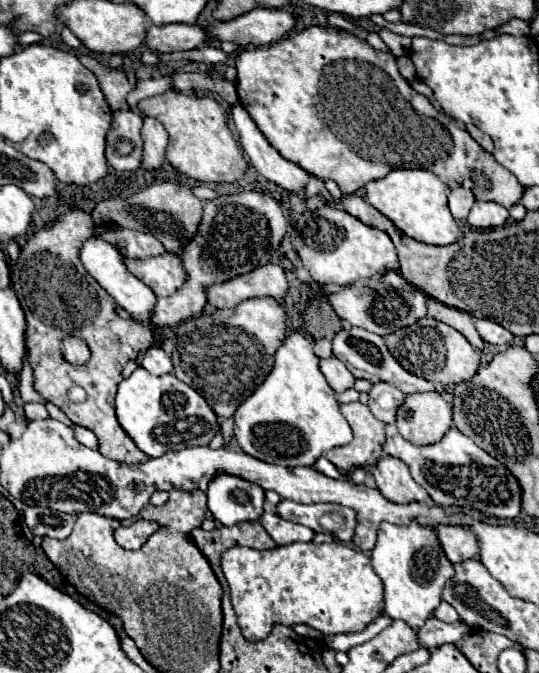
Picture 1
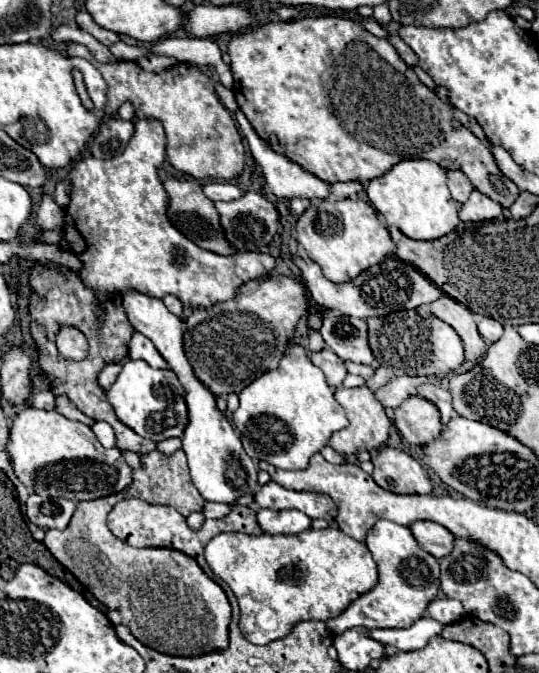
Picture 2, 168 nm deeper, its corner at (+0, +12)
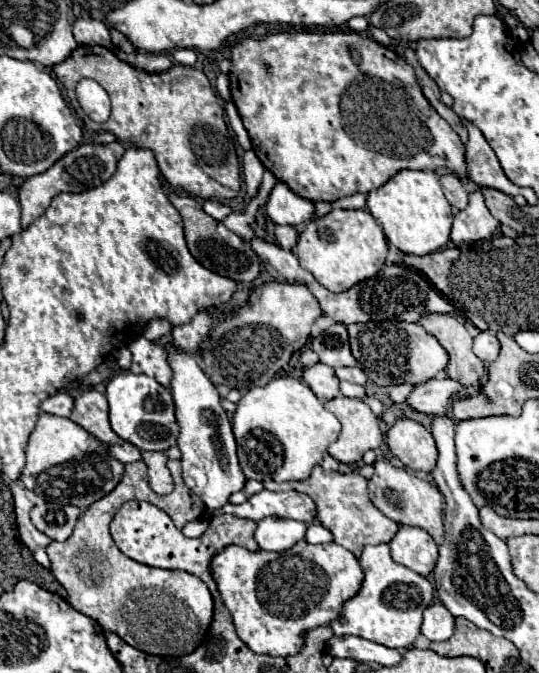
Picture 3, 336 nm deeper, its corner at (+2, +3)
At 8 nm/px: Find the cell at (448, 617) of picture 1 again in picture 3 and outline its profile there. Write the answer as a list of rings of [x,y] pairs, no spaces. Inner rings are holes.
[[[436,603],[424,609],[424,619],[422,619],[422,635],[428,641],[446,641],[454,633],[454,617],[452,613]]]

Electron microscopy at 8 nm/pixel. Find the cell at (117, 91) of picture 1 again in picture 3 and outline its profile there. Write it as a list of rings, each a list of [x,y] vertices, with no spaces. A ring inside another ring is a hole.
[[[100,45],[76,47],[70,57],[54,65],[52,71],[64,85],[72,107],[76,83],[80,79],[94,79],[100,83],[112,101],[112,113],[104,123],[86,123],[86,115],[78,113],[86,129],[110,131],[118,141],[152,151],[160,173],[170,185],[182,187],[190,195],[202,199],[234,199],[238,195],[242,179],[234,139],[232,135],[228,139],[224,109],[202,71],[186,65],[172,65],[162,73],[146,73],[120,61],[112,51]],[[150,83],[152,93],[148,93]]]

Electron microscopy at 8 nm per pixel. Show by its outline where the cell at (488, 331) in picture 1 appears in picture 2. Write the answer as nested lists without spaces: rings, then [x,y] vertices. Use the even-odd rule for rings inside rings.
[[[476,316],[476,324],[486,342],[496,342],[502,336],[502,324],[498,320],[492,320],[490,316]]]

